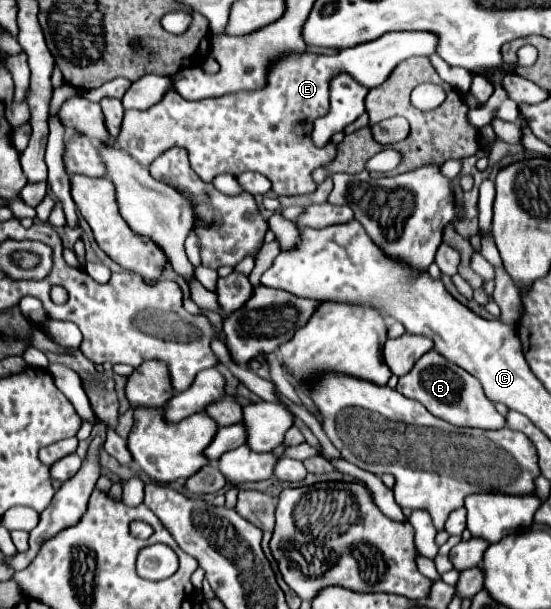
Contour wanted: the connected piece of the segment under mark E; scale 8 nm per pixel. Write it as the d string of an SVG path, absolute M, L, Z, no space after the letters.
M403 31L403 33L383 35L381 39L361 43L357 47L341 49L339 53L333 53L333 55L317 55L309 51L285 53L271 61L269 71L267 71L267 85L263 89L237 91L237 93L227 93L217 99L201 99L201 101L187 101L177 91L171 89L163 95L163 99L157 105L153 105L147 111L141 111L141 113L125 111L117 143L143 167L149 167L163 151L171 147L183 147L189 151L193 171L205 183L211 183L221 173L231 173L237 177L245 171L255 171L255 173L263 173L273 183L273 191L277 195L313 193L317 189L317 183L313 181L311 173L317 167L331 163L337 155L335 143L327 143L325 147L315 147L311 139L313 121L327 115L329 111L329 81L341 73L347 73L369 89L379 87L389 77L389 73L393 71L397 63L415 55L431 55L435 53L433 47L437 47L437 39L433 39L433 35L425 31Z

